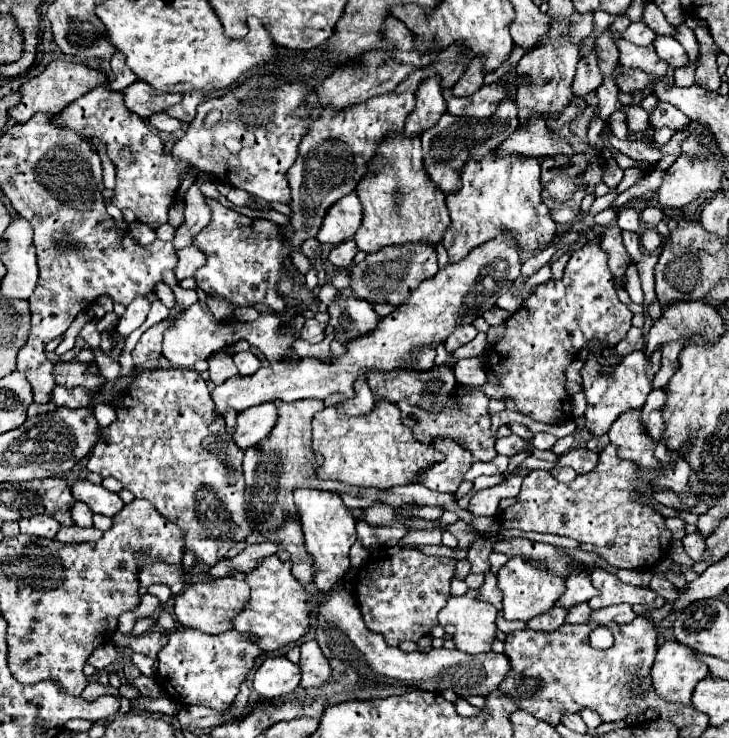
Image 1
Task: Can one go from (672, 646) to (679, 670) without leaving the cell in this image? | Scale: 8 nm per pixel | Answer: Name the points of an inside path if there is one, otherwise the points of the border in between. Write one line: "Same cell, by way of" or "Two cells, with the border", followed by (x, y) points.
Same cell, by way of (668, 658)

